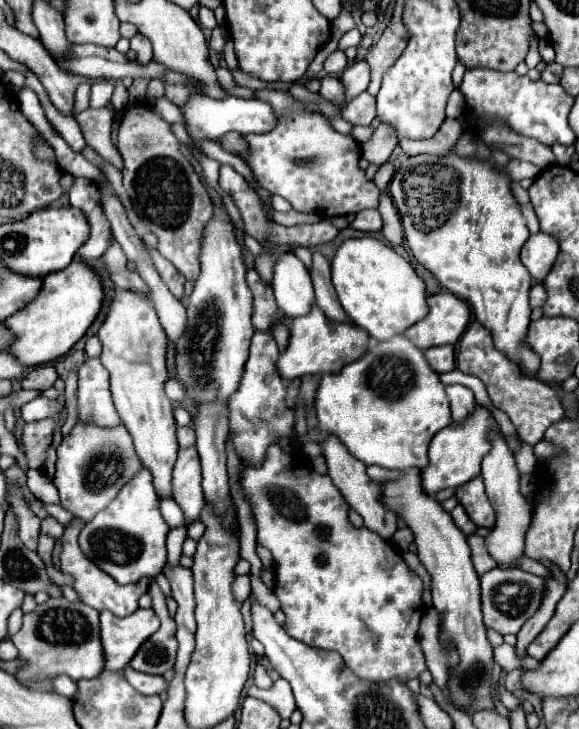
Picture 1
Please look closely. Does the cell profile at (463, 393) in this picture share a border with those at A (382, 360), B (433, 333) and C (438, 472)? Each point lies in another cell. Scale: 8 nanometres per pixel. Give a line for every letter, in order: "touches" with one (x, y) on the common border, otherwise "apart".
A: touches (449, 403)
B: apart
C: touches (467, 416)

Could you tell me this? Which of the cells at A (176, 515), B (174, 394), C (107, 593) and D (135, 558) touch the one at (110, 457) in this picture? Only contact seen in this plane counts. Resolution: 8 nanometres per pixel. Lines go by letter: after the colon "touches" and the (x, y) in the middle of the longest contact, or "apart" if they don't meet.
A: apart
B: apart
C: touches (80, 519)
D: touches (114, 497)

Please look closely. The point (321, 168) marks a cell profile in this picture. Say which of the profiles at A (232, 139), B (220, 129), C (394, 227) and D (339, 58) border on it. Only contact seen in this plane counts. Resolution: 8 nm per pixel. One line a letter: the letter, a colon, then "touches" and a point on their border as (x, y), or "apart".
A: touches (248, 147)
B: touches (274, 113)
C: touches (377, 199)
D: apart

